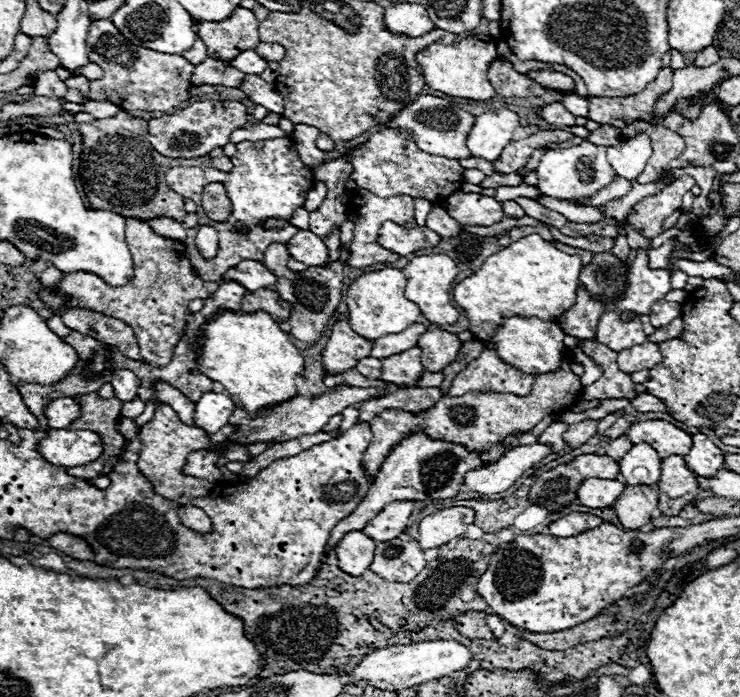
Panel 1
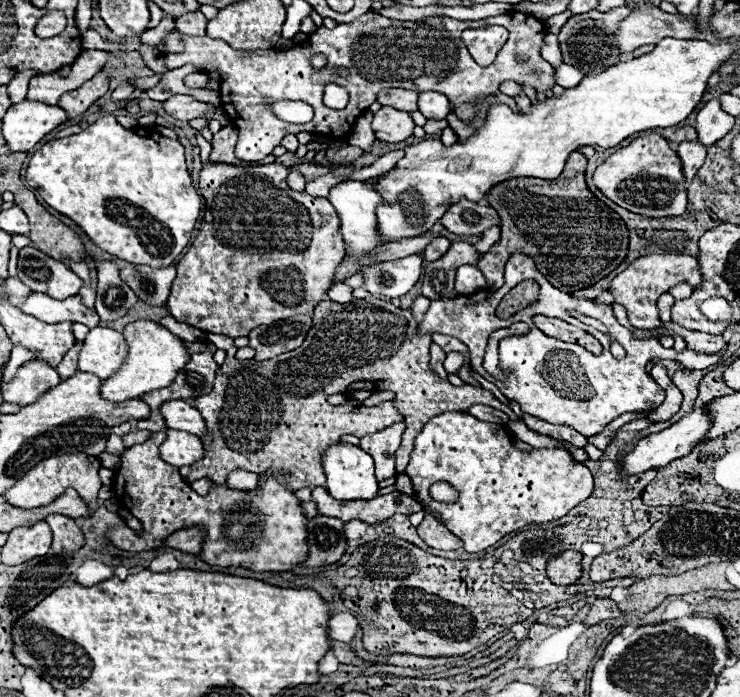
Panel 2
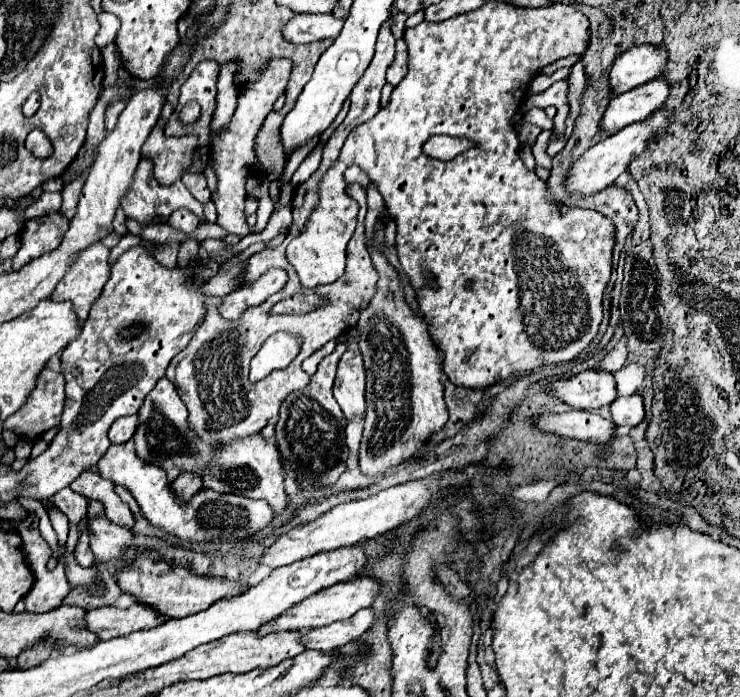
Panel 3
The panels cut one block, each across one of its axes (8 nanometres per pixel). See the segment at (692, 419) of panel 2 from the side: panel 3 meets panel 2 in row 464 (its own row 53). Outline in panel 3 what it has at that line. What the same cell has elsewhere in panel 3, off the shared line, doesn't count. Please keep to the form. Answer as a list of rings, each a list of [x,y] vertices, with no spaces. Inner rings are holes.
[[[632,46],[620,54],[610,68],[612,94],[624,94],[636,86],[642,86],[656,78],[666,64],[666,52],[662,46]]]

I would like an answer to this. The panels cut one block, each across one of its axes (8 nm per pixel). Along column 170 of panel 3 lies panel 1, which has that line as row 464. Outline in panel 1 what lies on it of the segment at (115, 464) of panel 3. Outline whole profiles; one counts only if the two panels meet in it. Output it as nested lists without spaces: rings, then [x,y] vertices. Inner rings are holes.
[[[528,444],[518,446],[506,452],[496,464],[486,464],[478,470],[468,472],[464,478],[464,486],[478,494],[498,494],[514,486],[514,482],[542,458],[552,454],[546,444]]]

